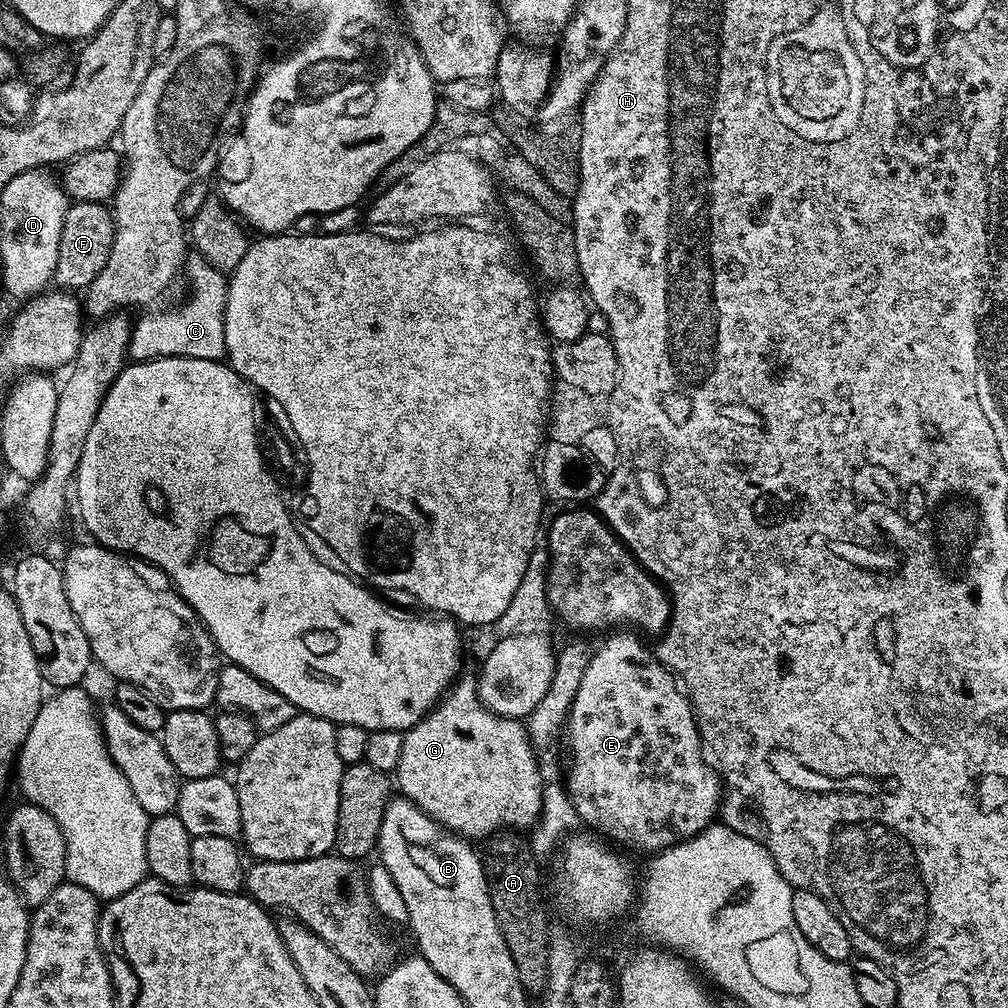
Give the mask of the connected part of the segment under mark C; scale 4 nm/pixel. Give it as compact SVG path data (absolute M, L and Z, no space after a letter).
M192 258L192 259L189 259L187 261L186 276L187 276L187 272L188 272L188 301L186 301L185 304L181 306L181 308L176 308L173 310L173 312L152 312L152 311L149 311L147 314L144 314L144 315L149 314L149 316L142 317L140 321L137 319L135 321L135 323L133 323L132 337L130 338L130 342L128 343L128 355L129 355L129 357L131 357L131 359L133 361L139 362L142 360L157 360L159 356L181 356L182 358L206 358L207 360L219 360L219 361L223 361L225 359L225 356L226 356L226 334L224 333L224 311L226 310L226 298L228 297L228 280L225 278L225 275L223 273L220 273L220 272L214 270L214 268L212 266L210 266L206 261L201 260L199 258Z

